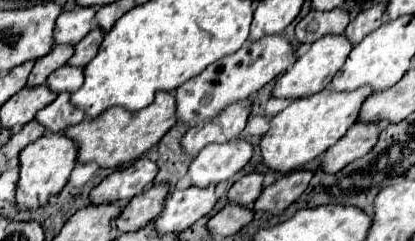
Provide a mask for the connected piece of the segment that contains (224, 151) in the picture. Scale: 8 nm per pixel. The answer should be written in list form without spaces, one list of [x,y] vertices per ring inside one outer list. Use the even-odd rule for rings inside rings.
[[[240,137],[228,143],[212,143],[204,147],[188,169],[192,185],[206,187],[234,177],[252,159],[252,151],[252,143]]]

